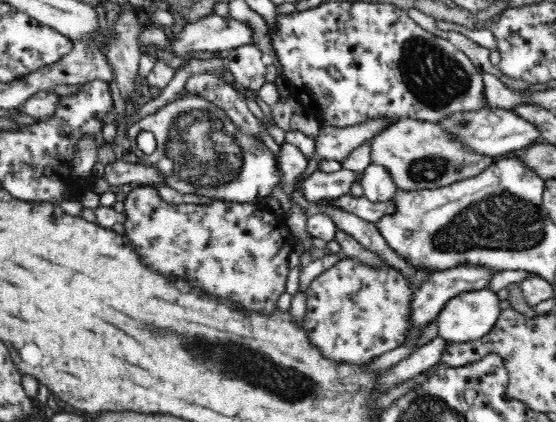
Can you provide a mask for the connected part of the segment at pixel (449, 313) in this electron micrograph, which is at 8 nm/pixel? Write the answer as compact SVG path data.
M486 288L452 298L439 312L438 337L446 343L480 340L492 330L501 313L496 293Z

